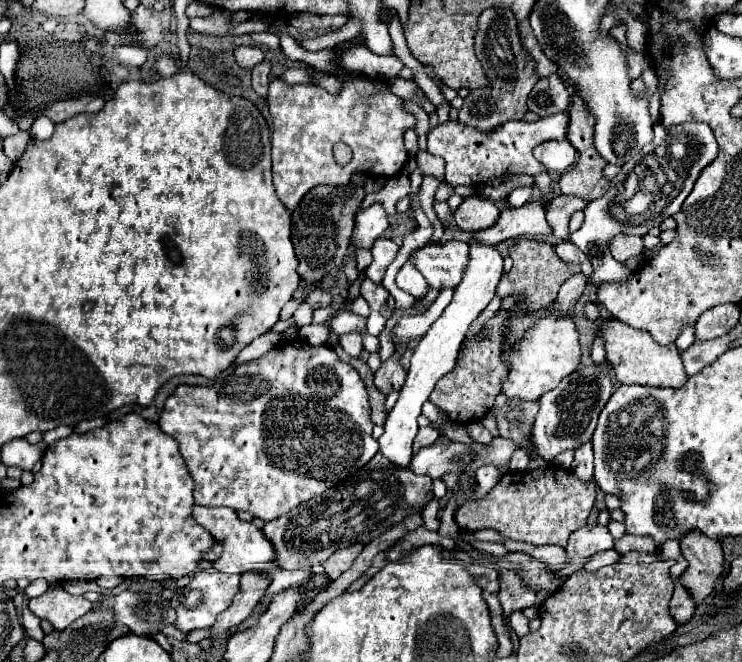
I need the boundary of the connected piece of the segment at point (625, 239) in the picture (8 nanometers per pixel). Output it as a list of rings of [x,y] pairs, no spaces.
[[[617,236],[611,242],[611,254],[619,262],[625,262],[629,258],[635,258],[641,252],[643,252],[643,242],[637,236]]]

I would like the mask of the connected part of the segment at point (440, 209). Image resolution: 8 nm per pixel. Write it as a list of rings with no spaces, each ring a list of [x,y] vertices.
[[[434,201],[433,208],[435,208],[435,212],[437,212],[437,216],[439,216],[439,220],[447,226],[449,224],[449,220],[451,220],[451,216],[453,216],[453,210],[449,210],[449,206],[447,206],[446,201],[437,202]]]

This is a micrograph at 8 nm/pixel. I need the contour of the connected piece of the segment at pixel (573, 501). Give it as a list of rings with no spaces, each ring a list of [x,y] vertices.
[[[549,466],[539,478],[527,476],[527,472],[507,472],[483,500],[461,506],[453,518],[457,526],[467,532],[493,528],[505,540],[521,540],[533,546],[565,546],[571,532],[585,526],[595,496],[597,488],[593,480],[581,482],[571,470],[559,466]]]

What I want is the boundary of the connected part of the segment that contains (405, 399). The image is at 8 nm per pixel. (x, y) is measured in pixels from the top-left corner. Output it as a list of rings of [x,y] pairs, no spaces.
[[[473,240],[469,244],[469,262],[465,266],[463,280],[455,288],[451,304],[433,322],[433,326],[427,330],[427,334],[419,340],[417,348],[413,350],[411,368],[407,372],[405,386],[399,392],[395,408],[389,412],[389,416],[385,420],[385,426],[383,426],[385,432],[379,438],[379,446],[381,446],[383,456],[387,456],[391,462],[395,462],[395,464],[399,464],[403,468],[409,464],[411,454],[413,454],[411,444],[413,444],[413,438],[417,434],[417,416],[421,414],[421,406],[429,398],[429,394],[433,392],[433,388],[439,382],[439,378],[443,378],[445,374],[449,374],[455,368],[457,352],[459,352],[459,346],[461,346],[461,342],[463,342],[463,338],[467,334],[469,324],[493,300],[495,288],[497,288],[501,276],[503,276],[503,258],[501,258],[499,250],[493,244],[485,244],[481,240]]]

